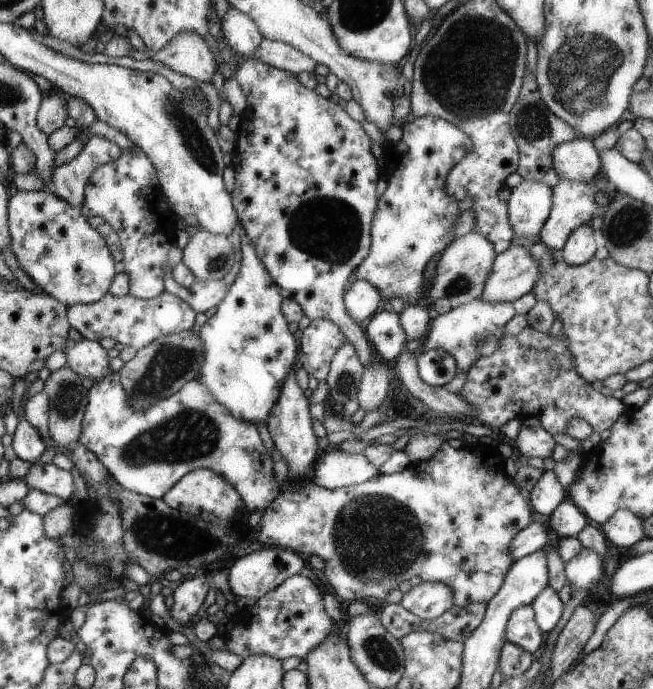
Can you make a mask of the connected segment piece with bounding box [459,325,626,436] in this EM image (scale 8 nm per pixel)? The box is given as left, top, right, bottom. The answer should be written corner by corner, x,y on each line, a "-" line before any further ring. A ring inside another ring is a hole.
528,325
517,336
505,335
492,354
481,356
469,368
468,382
459,393
475,406
476,417
481,424
499,428
512,418
526,419
535,416
541,420
541,427
552,436
565,433
568,422
572,419
584,419
593,430
601,432
609,429
621,418
626,406
620,399
602,396
596,392
590,382
580,376
576,370
576,360
569,348
569,341
564,336
552,338
549,334
534,330

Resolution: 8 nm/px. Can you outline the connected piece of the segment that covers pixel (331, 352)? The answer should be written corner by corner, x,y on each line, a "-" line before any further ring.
314,319
302,331
300,340
302,368
310,377
325,381
337,350
345,343
345,333
332,320

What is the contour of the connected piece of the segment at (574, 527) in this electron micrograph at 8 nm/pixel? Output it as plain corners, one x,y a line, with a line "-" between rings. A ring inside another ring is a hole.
569,498
564,499
552,514
548,526
555,538
576,537
590,520

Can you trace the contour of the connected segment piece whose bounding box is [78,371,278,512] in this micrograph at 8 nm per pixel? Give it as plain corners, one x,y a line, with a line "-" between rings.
110,371
102,380
94,381
89,389
89,401
78,442
97,454
116,483
129,491
153,499
162,499
173,484
190,471
199,468
212,469
234,485
250,512
265,510
278,496
274,462
272,456
266,452
262,440
258,438
257,426
235,417
198,379
188,381
168,398
146,405
144,411
137,411
128,402
120,373

